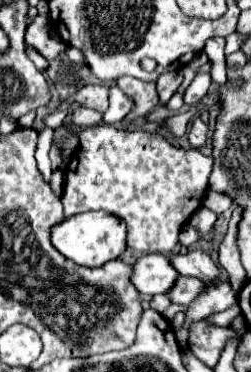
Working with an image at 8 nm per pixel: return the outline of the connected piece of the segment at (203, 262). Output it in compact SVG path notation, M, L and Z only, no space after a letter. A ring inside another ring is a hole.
M195 249L191 253L173 253L169 255L169 259L173 259L173 267L177 267L177 271L181 275L189 275L189 277L197 277L205 283L213 283L219 279L221 275L221 269L219 265L211 259L209 253L201 251L201 249Z

